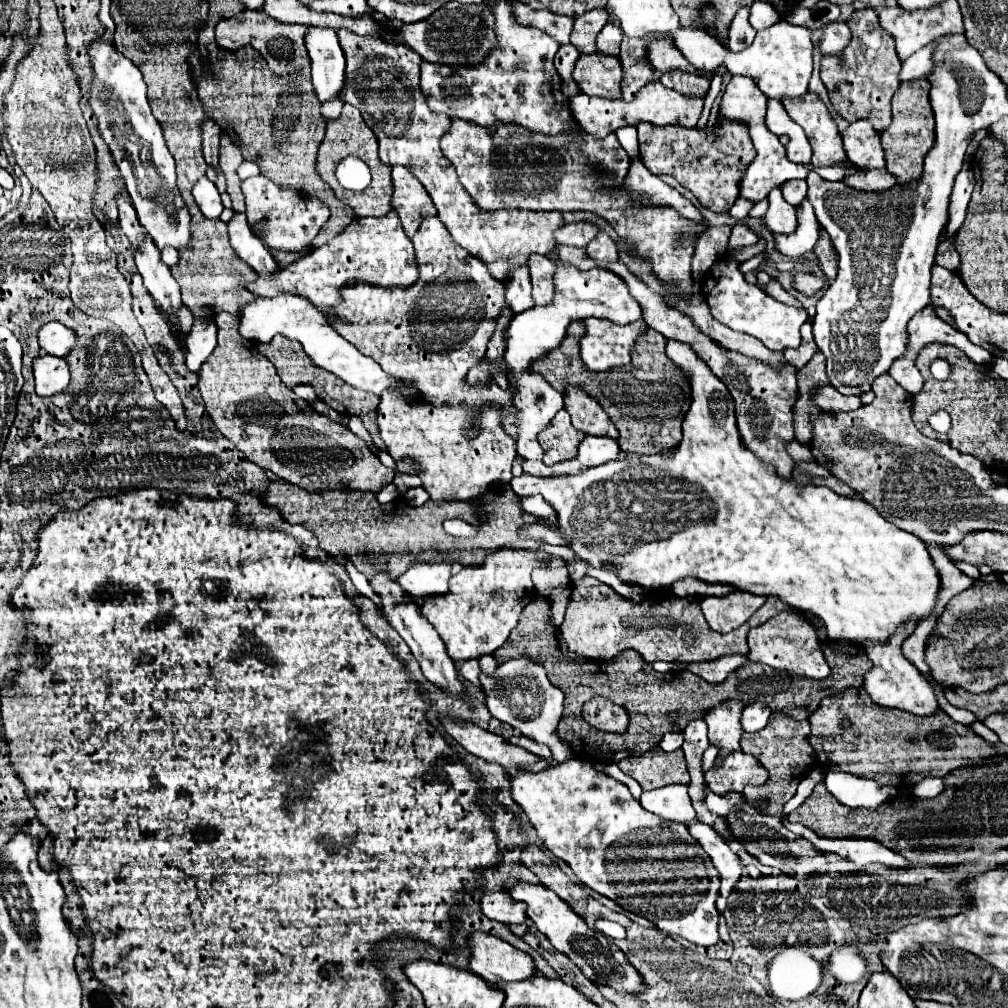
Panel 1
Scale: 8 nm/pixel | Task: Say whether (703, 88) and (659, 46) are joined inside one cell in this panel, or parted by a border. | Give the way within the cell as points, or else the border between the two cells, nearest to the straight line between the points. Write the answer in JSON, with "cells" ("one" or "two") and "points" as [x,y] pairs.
{"cells":"two","points":[[659,81],[659,78],[661,74],[663,74],[663,72],[678,71],[701,76],[702,78],[707,78],[710,81]]}

